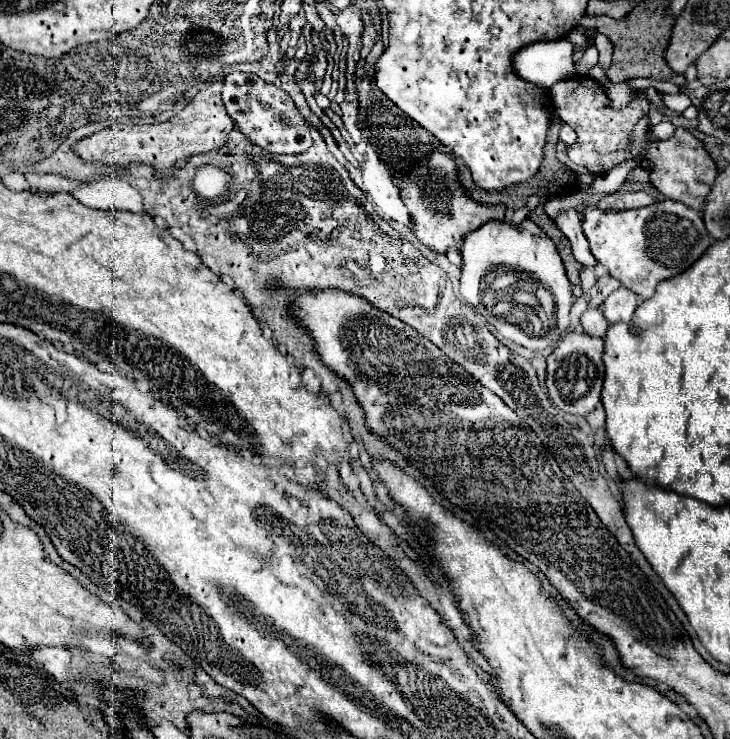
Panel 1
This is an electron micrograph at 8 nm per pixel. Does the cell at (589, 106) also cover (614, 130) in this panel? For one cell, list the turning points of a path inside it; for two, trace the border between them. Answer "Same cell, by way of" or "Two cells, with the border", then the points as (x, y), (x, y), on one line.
Same cell, by way of (597, 114), (603, 123)

